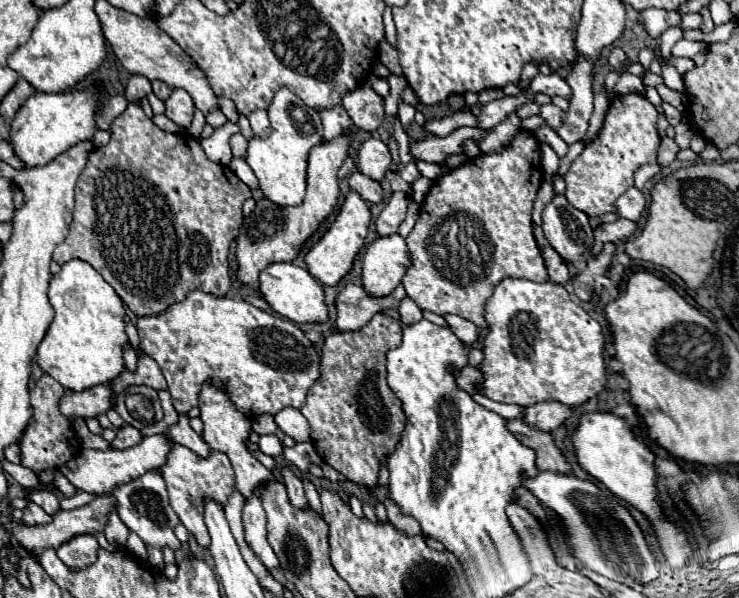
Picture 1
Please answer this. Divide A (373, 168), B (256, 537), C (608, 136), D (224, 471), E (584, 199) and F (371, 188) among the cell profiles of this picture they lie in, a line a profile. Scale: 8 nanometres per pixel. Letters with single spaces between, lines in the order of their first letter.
A
B
C E
D
F

